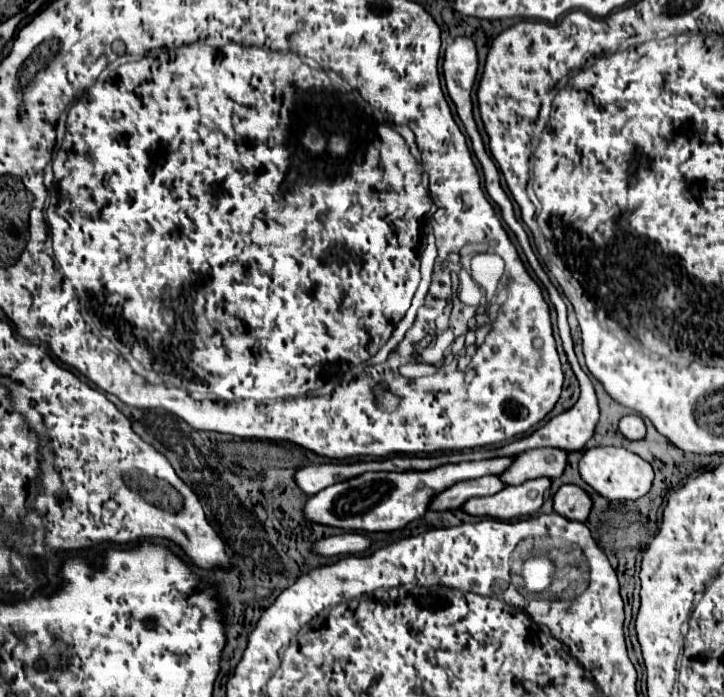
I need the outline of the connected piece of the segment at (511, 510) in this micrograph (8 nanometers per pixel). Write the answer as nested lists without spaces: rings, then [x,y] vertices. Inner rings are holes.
[[[549,478],[527,480],[519,486],[507,486],[503,492],[485,498],[471,498],[463,504],[463,510],[473,516],[491,516],[501,520],[513,520],[535,514],[543,506],[543,494],[551,488]]]

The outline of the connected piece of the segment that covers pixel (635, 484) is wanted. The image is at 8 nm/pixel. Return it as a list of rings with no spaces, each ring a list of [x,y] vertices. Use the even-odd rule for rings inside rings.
[[[593,446],[587,448],[579,460],[579,472],[581,478],[593,486],[599,494],[603,494],[609,502],[613,500],[637,500],[641,496],[645,496],[651,486],[653,486],[653,466],[643,460],[641,456],[619,448],[619,446]]]

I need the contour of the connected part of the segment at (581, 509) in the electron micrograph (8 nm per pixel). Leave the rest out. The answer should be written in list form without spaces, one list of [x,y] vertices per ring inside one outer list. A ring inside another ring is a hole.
[[[563,484],[553,498],[553,508],[555,512],[567,516],[569,520],[585,522],[593,508],[593,500],[577,484]]]

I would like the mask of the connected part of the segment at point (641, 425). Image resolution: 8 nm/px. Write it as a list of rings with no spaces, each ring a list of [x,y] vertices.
[[[627,414],[627,416],[623,416],[621,422],[619,422],[619,430],[623,432],[625,438],[631,438],[631,440],[645,438],[645,434],[647,434],[643,416],[639,416],[639,414]]]

